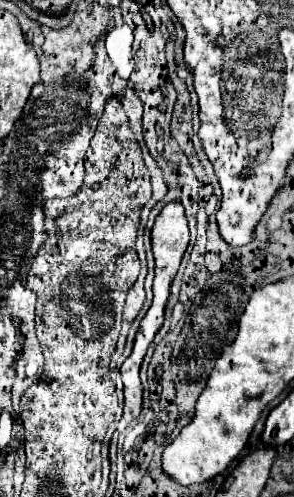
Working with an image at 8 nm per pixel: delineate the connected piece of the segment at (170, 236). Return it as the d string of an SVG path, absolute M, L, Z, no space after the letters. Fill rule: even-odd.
M170 201L162 207L160 215L154 221L152 227L152 253L154 253L154 261L156 261L156 277L154 277L154 291L162 291L162 295L170 295L170 283L178 271L180 259L188 247L188 221L184 215L184 207L180 205L180 201Z

